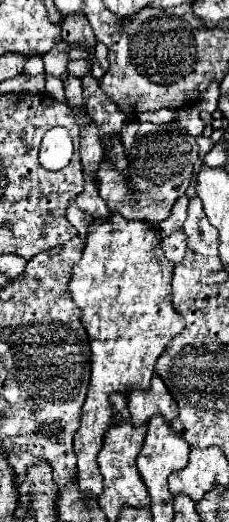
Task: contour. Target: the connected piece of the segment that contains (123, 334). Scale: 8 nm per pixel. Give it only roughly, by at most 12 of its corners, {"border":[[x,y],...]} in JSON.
{"border":[[118,213],[88,229],[70,293],[92,377],[74,437],[80,491],[110,393],[148,389],[184,331],[164,235]]}

